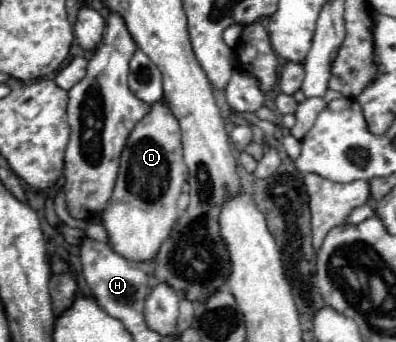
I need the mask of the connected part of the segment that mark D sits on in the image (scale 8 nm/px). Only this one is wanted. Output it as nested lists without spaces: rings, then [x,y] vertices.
[[[154,103],[150,113],[136,123],[136,127],[128,137],[128,143],[120,157],[120,171],[114,193],[106,203],[106,209],[102,211],[102,225],[106,227],[110,247],[128,261],[150,265],[152,259],[156,259],[156,251],[160,251],[160,245],[164,243],[164,239],[168,239],[172,227],[176,225],[178,219],[176,201],[182,195],[182,185],[186,183],[186,179],[188,179],[188,167],[182,159],[178,121],[164,103]]]

